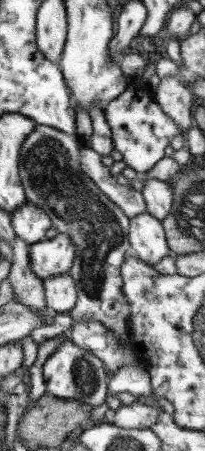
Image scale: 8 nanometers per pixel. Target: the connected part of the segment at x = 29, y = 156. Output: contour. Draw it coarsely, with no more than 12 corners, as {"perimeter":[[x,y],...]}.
{"perimeter":[[38,125],[20,154],[28,201],[76,243],[71,326],[96,319],[131,340],[122,264],[131,217],[82,170],[75,134]]}

